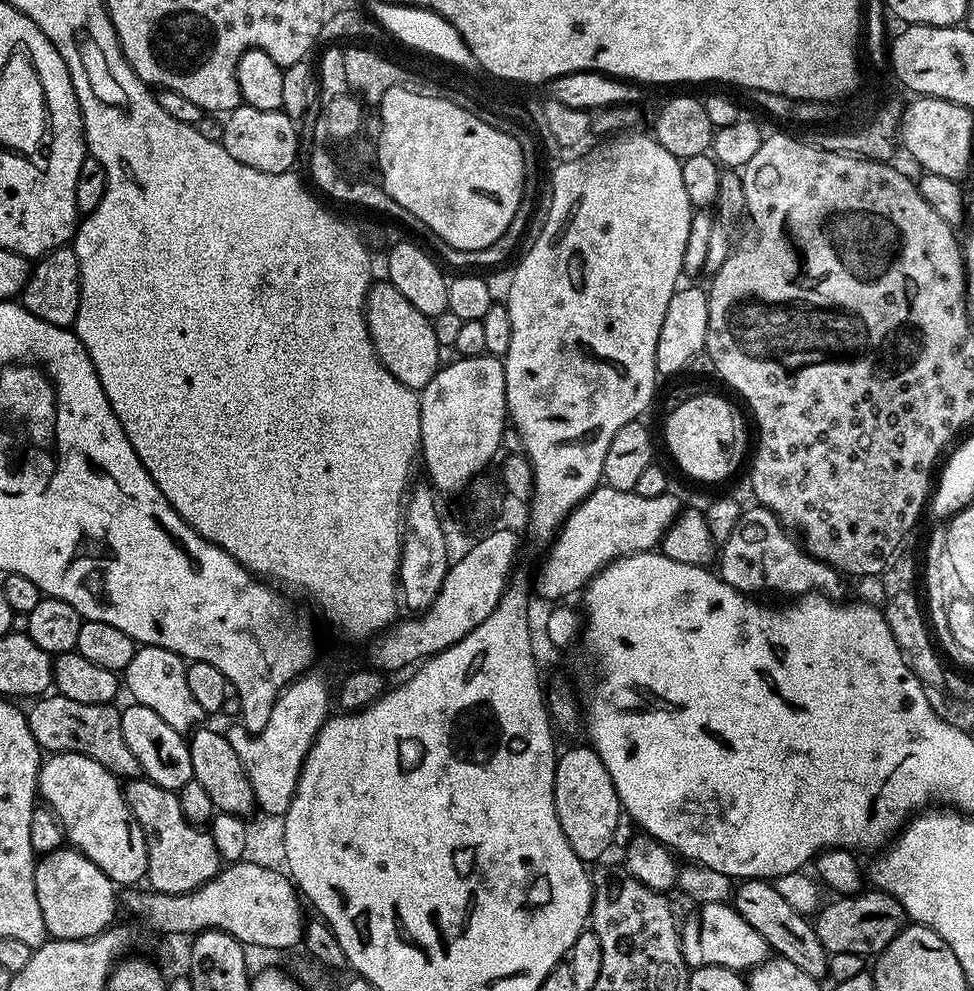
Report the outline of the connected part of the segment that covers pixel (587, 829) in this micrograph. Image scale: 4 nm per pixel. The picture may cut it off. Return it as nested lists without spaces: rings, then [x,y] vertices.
[[[568,748],[557,755],[554,806],[558,822],[562,826],[562,834],[566,834],[570,850],[574,850],[580,860],[591,862],[598,859],[607,848],[613,847],[614,830],[618,826],[622,809],[614,790],[614,782],[610,778],[610,770],[606,770],[595,748]]]

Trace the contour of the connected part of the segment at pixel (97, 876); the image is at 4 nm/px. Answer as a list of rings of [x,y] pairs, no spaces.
[[[71,846],[45,852],[37,859],[34,886],[38,890],[38,906],[42,906],[42,922],[46,922],[51,939],[89,940],[115,921],[117,885]]]

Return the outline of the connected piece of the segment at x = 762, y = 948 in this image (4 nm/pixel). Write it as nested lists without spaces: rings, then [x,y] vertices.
[[[731,903],[701,904],[679,925],[680,945],[689,969],[702,966],[722,966],[741,974],[747,973],[769,959],[766,938],[738,914]]]

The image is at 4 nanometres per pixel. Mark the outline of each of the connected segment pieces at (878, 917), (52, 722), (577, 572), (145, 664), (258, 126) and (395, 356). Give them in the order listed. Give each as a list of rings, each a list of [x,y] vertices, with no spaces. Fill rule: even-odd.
[[[879,890],[871,891],[833,899],[833,904],[825,903],[815,913],[816,933],[829,954],[841,952],[858,954],[865,958],[879,957],[880,953],[886,950],[886,946],[890,946],[890,942],[894,942],[897,934],[909,923],[904,908],[895,898]]]
[[[45,694],[33,704],[36,705],[32,709],[29,707],[26,712],[30,734],[34,734],[34,742],[38,742],[45,753],[86,754],[86,758],[102,762],[106,770],[125,781],[135,780],[141,775],[138,758],[134,758],[130,746],[126,746],[126,738],[122,738],[121,709],[115,703],[73,702],[59,694]]]
[[[607,486],[593,490],[568,516],[551,541],[548,561],[540,568],[539,595],[553,602],[563,601],[563,596],[572,596],[576,591],[579,593],[587,589],[589,580],[593,580],[606,565],[613,564],[619,556],[653,551],[682,511],[679,498],[672,495],[671,491],[667,491],[658,498],[642,498],[636,492],[623,492]]]
[[[146,644],[137,647],[134,658],[130,658],[130,662],[124,667],[122,684],[135,703],[146,706],[146,710],[154,710],[154,714],[158,714],[158,718],[162,718],[166,726],[171,726],[182,734],[191,734],[205,723],[206,713],[202,706],[198,706],[198,701],[186,682],[184,657],[162,646]]]
[[[241,103],[240,107],[223,117],[223,122],[225,133],[222,134],[220,143],[223,144],[226,154],[234,158],[234,162],[242,162],[242,166],[250,166],[266,174],[293,171],[292,163],[295,162],[296,151],[300,148],[300,140],[296,137],[298,124],[285,112],[258,110],[254,106]]]
[[[387,282],[373,283],[368,289],[368,301],[364,304],[364,317],[368,323],[370,330],[370,338],[372,344],[376,347],[376,354],[380,357],[380,363],[386,366],[386,370],[390,370],[390,374],[394,380],[402,382],[408,388],[422,390],[430,382],[430,378],[434,378],[434,374],[442,367],[442,359],[440,360],[440,340],[436,337],[436,328],[429,317],[423,316],[418,310],[414,310],[414,306],[410,306],[410,302],[406,302],[406,298],[402,298],[402,294],[398,294],[398,290]]]

